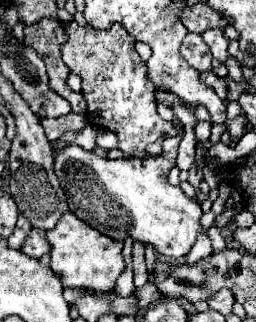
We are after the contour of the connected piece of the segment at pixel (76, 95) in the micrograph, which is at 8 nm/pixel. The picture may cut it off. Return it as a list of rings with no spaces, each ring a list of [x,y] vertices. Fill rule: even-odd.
[[[41,18],[33,26],[25,28],[25,42],[45,62],[49,88],[53,88],[59,96],[67,98],[73,112],[85,114],[87,112],[87,104],[83,100],[83,94],[81,92],[73,92],[65,84],[70,71],[65,62],[61,60],[61,46],[67,42],[67,34],[65,34],[61,22],[59,20],[51,20],[51,18]]]

